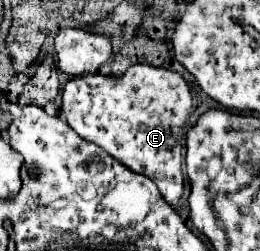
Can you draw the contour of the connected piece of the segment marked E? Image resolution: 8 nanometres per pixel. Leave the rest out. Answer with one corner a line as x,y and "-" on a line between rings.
136,63
122,77
104,77
100,73
76,77
68,81
62,89
62,113
68,125
84,141
102,147
106,153
110,153
116,161
126,165
130,171
150,177
170,205
176,205
180,201
182,181
184,181
180,139
182,139
182,127
186,123
186,117
192,113
190,89
180,73
164,67
154,67
148,63

